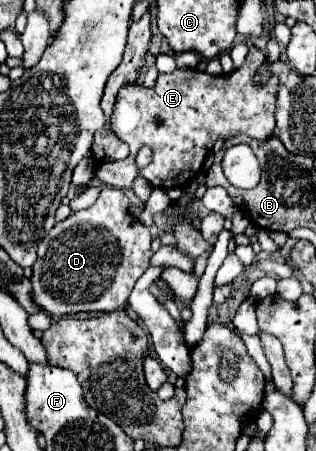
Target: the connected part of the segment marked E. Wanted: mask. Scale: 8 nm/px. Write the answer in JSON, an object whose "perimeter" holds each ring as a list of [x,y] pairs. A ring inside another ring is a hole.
{"perimeter":[[[250,49],[244,65],[230,75],[210,77],[210,75],[200,73],[196,69],[186,69],[186,71],[176,69],[174,73],[160,73],[154,87],[146,87],[146,85],[140,85],[140,83],[124,85],[118,91],[118,97],[116,97],[116,103],[114,103],[112,131],[124,143],[128,143],[130,155],[122,161],[100,163],[96,169],[96,177],[104,185],[116,187],[116,189],[130,189],[134,177],[138,177],[138,175],[142,175],[152,187],[160,187],[160,189],[184,187],[186,183],[190,183],[198,175],[198,171],[202,171],[204,157],[212,151],[212,145],[218,139],[226,141],[234,135],[248,135],[252,139],[268,139],[274,133],[274,127],[276,127],[276,121],[274,121],[276,91],[268,91],[266,87],[258,89],[254,85],[254,75],[256,75],[258,67],[262,65],[262,61],[264,61],[264,53],[260,49]],[[142,145],[150,145],[152,151],[154,151],[154,157],[152,157],[152,165],[138,171],[136,165],[134,165],[134,157],[136,157],[136,153]]]}

